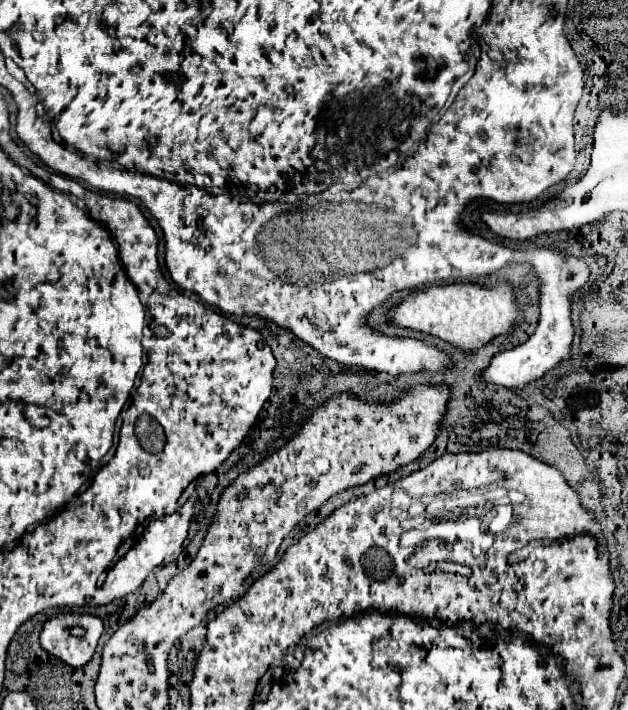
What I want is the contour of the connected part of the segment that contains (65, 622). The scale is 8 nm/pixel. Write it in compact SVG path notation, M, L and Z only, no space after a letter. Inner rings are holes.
M60 613L44 623L40 643L50 655L76 669L92 659L102 631L104 623L96 615Z

